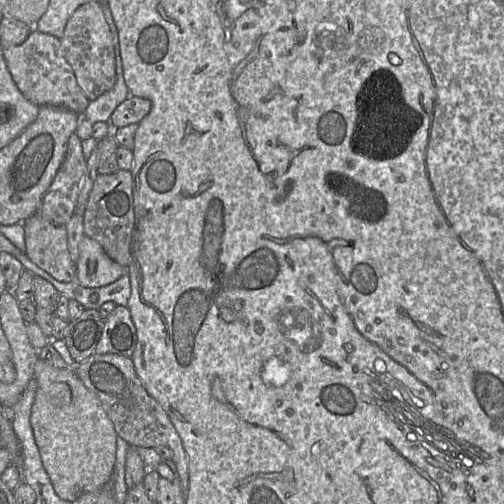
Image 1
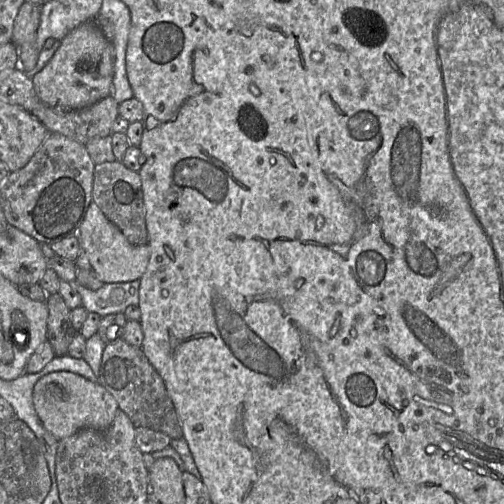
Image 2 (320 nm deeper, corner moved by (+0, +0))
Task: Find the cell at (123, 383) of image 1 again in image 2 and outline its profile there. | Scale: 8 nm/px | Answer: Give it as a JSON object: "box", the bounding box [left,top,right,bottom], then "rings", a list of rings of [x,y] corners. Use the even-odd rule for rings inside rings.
{"box":[97,339,183,439],"rings":[[[123,339],[108,343],[103,351],[97,383],[104,387],[118,403],[118,408],[132,421],[135,427],[145,427],[167,434],[172,439],[183,436],[180,421],[162,377],[149,362],[142,349],[128,344]]]}

